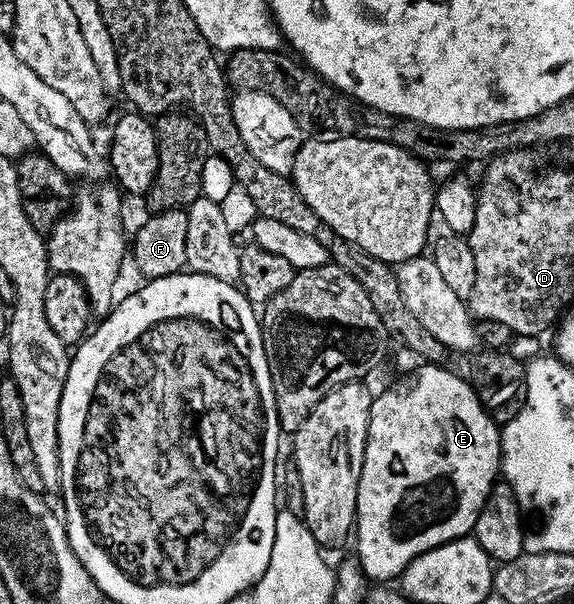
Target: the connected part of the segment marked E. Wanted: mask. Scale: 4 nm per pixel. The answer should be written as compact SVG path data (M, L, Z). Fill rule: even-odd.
M439 363L420 366L393 382L384 393L376 392L371 402L353 530L357 560L371 583L402 578L407 564L425 551L468 536L501 473L501 429L487 414L470 380L462 381Z

